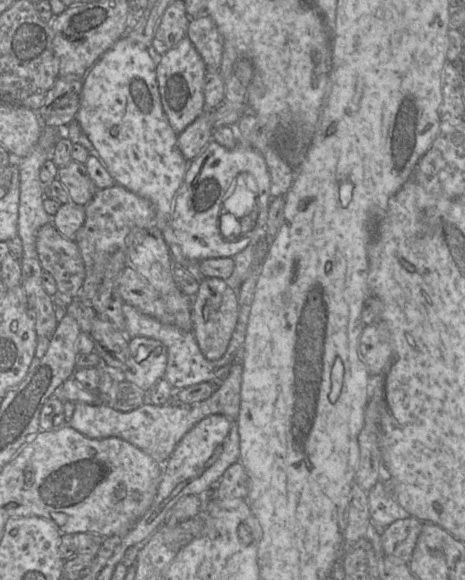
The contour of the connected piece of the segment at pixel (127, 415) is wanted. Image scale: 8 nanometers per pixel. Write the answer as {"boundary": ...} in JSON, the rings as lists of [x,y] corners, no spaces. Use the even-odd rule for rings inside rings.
{"boundary":[[[235,362],[220,386],[207,399],[190,405],[144,403],[131,411],[115,410],[102,402],[86,404],[74,402],[75,408],[69,426],[92,439],[118,437],[138,447],[155,461],[165,464],[176,445],[201,418],[215,413],[237,420],[240,410],[242,362]]]}

